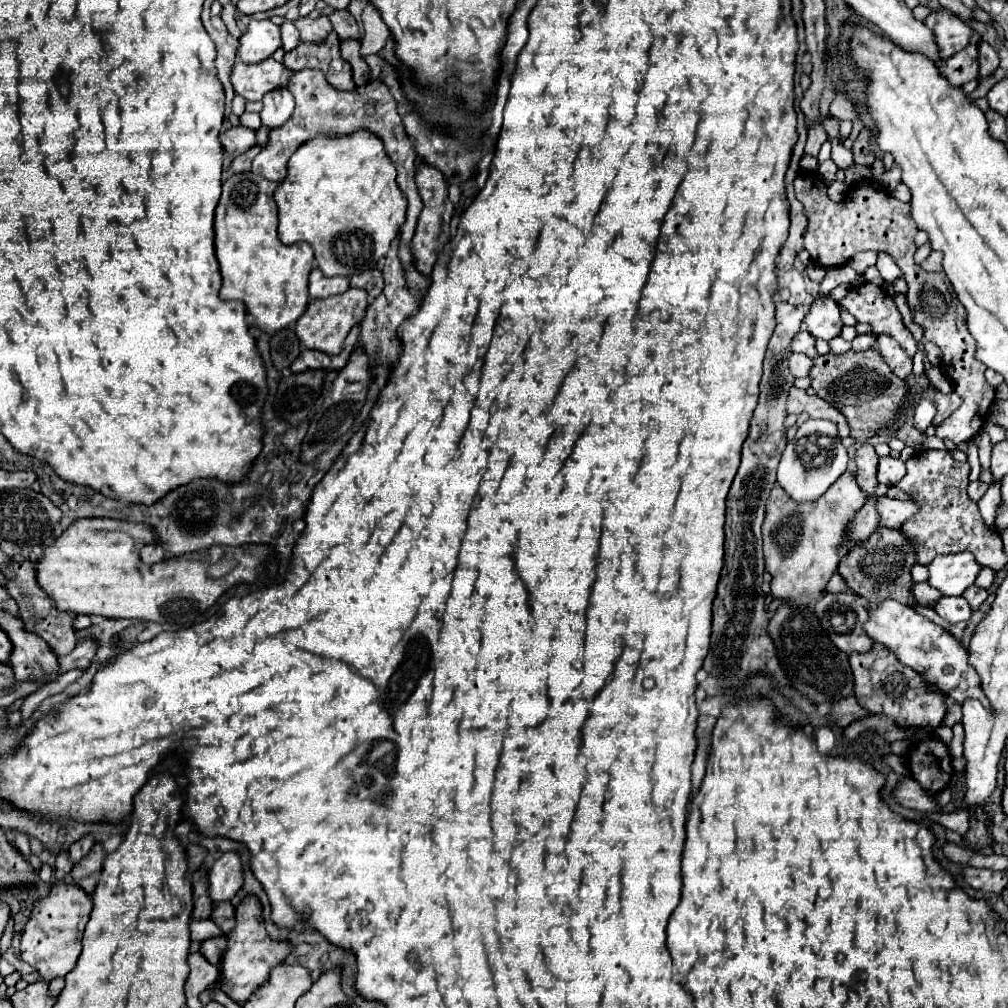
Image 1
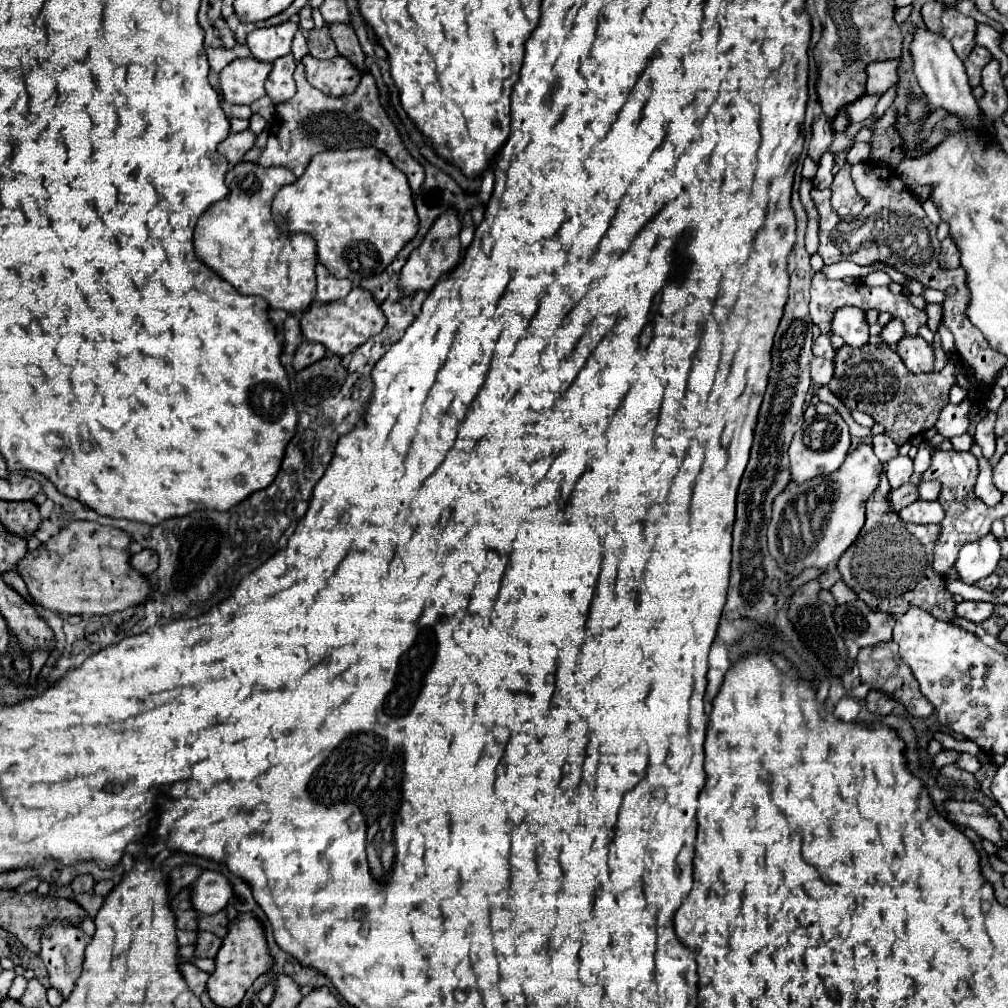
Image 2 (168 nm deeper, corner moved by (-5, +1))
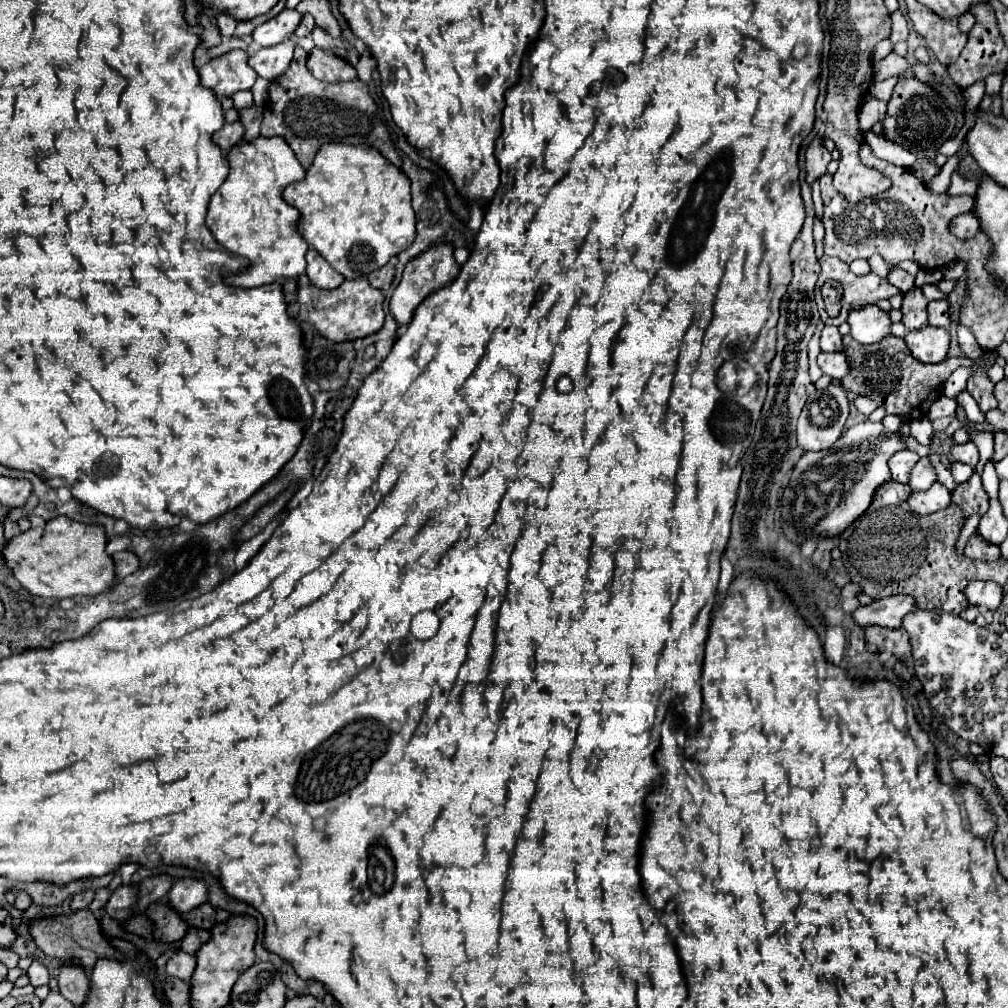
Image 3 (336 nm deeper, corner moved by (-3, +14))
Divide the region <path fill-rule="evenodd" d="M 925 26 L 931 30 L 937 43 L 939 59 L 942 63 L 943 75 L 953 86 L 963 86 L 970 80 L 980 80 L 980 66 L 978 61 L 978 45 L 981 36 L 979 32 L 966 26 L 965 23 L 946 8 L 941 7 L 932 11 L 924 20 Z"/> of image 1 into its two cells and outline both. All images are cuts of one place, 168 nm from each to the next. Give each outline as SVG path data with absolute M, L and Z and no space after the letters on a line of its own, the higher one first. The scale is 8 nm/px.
M943 7L932 11L924 23L927 29L931 30L937 43L941 63L971 43L977 44L981 39L979 32L966 26L956 14Z
M974 42L952 54L942 63L943 75L953 86L963 86L970 80L980 80L978 45Z

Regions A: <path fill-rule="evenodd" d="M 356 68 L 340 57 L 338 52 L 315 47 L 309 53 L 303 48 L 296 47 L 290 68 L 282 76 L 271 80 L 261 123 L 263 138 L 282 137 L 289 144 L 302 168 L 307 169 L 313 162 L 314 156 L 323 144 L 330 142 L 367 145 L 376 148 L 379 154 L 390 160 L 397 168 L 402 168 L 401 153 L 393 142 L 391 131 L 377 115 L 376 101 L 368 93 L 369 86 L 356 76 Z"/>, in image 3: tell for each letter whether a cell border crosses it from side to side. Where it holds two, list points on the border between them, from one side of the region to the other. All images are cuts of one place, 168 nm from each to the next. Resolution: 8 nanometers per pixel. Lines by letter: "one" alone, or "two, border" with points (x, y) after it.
A: two, border (308, 53), (305, 65), (317, 79), (337, 82), (356, 78)

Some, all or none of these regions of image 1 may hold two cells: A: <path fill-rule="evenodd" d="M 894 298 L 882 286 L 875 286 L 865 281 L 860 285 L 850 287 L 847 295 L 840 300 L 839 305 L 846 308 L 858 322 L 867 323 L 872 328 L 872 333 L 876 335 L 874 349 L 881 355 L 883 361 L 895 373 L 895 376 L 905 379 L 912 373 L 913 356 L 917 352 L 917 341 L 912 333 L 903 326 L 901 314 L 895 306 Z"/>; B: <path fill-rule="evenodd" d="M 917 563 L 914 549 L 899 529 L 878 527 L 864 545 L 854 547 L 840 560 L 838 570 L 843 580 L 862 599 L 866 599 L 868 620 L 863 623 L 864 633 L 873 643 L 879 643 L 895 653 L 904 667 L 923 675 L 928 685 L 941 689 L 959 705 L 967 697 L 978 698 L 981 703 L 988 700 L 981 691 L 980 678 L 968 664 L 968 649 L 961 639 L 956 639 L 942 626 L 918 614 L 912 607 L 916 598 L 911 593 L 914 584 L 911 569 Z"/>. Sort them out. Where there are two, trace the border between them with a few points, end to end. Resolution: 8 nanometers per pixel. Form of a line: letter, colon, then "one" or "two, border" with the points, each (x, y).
A: two, border (876, 335), (887, 333), (911, 359)
B: two, border (911, 606), (888, 598), (869, 608)

